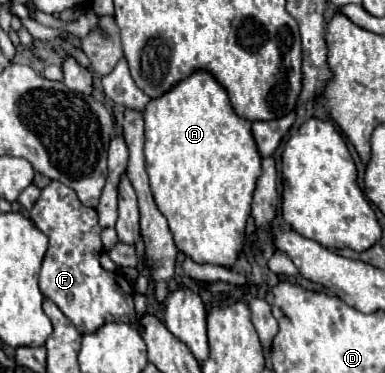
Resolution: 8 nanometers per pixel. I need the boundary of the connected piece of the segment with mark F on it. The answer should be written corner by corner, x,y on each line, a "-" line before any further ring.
50,181
32,207
30,219
50,239
40,269
40,291
60,307
60,311
78,327
80,333
90,333
106,321
134,321
132,285
126,279
124,285
120,285
120,277
116,273
104,271
100,265
104,247
96,209
82,205
74,189
60,181

